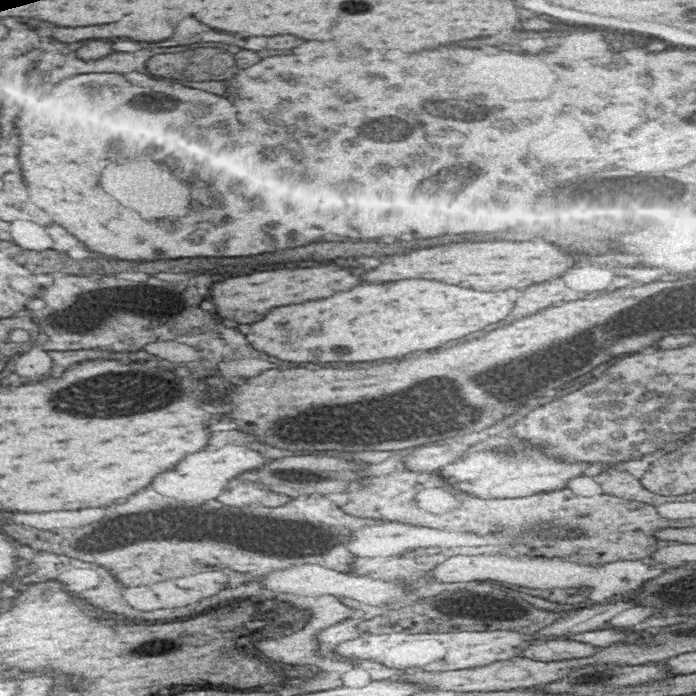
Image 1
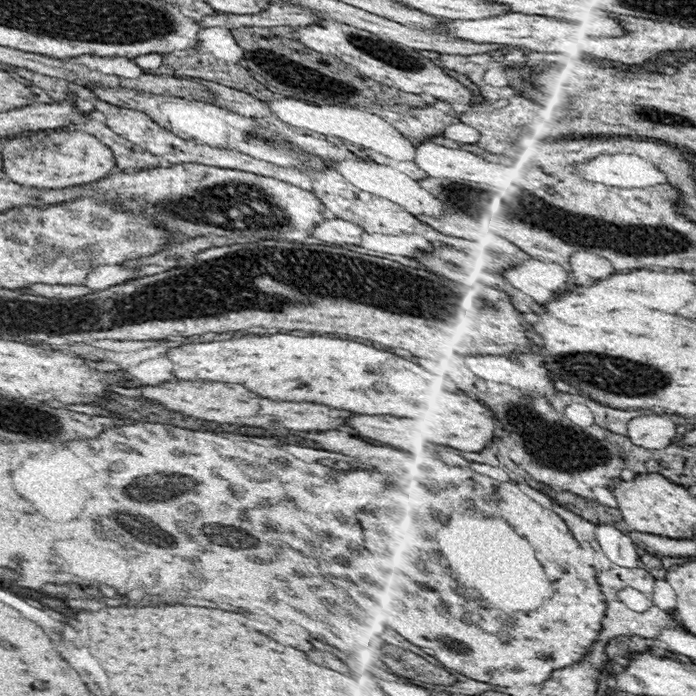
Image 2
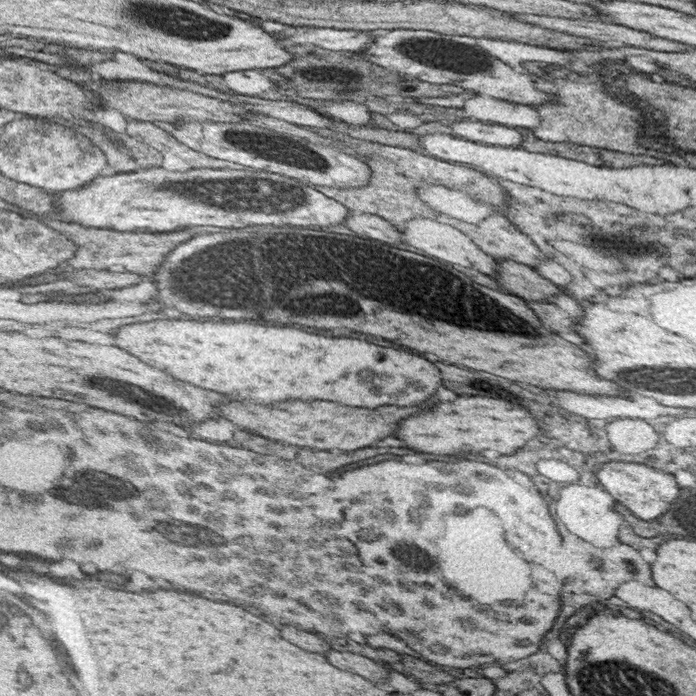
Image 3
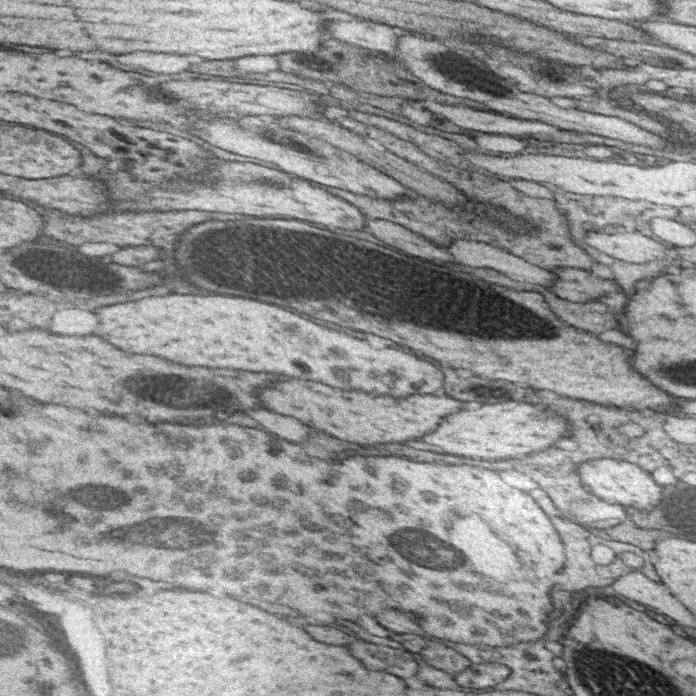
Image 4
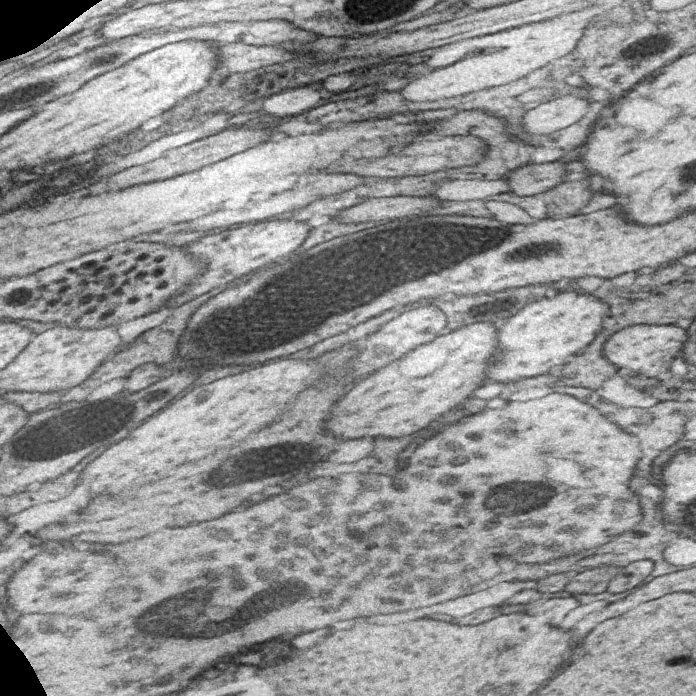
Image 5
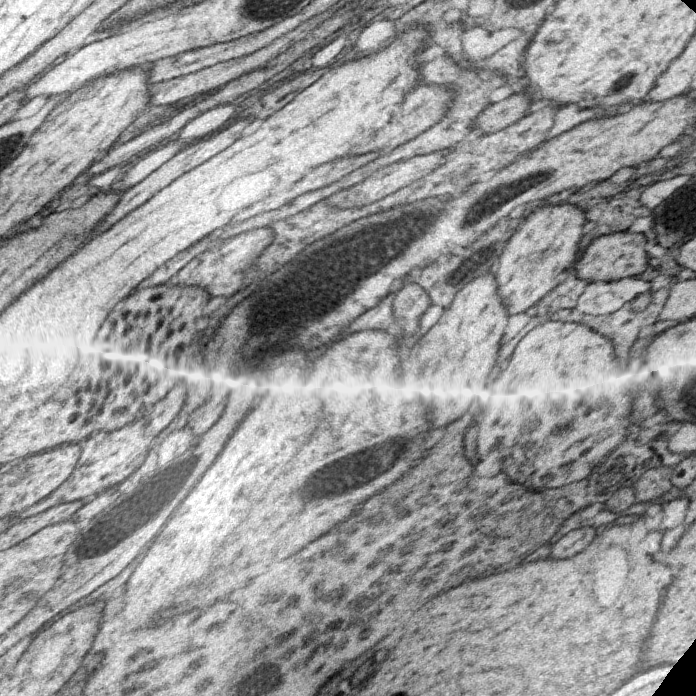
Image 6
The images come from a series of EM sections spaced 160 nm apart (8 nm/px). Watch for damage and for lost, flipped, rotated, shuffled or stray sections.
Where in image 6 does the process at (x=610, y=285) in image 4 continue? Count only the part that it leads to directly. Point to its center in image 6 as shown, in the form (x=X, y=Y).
(x=494, y=117)

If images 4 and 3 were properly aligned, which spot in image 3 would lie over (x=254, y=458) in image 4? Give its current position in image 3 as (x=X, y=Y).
(x=253, y=481)

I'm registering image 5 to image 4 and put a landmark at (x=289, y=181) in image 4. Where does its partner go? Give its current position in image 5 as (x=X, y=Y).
(x=218, y=238)

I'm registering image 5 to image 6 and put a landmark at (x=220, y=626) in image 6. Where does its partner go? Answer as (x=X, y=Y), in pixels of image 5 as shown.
(x=139, y=559)

